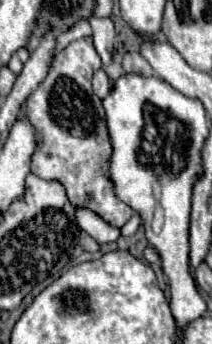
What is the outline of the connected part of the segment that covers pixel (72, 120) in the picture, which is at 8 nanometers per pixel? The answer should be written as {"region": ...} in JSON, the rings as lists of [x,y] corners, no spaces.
{"region":[[[91,38],[71,42],[49,66],[45,80],[25,102],[27,118],[37,132],[39,144],[31,158],[31,172],[43,180],[57,180],[65,186],[69,202],[97,212],[109,224],[121,228],[135,212],[121,202],[107,178],[111,144],[105,126],[101,98],[91,90],[91,76],[101,68],[101,58]]]}

